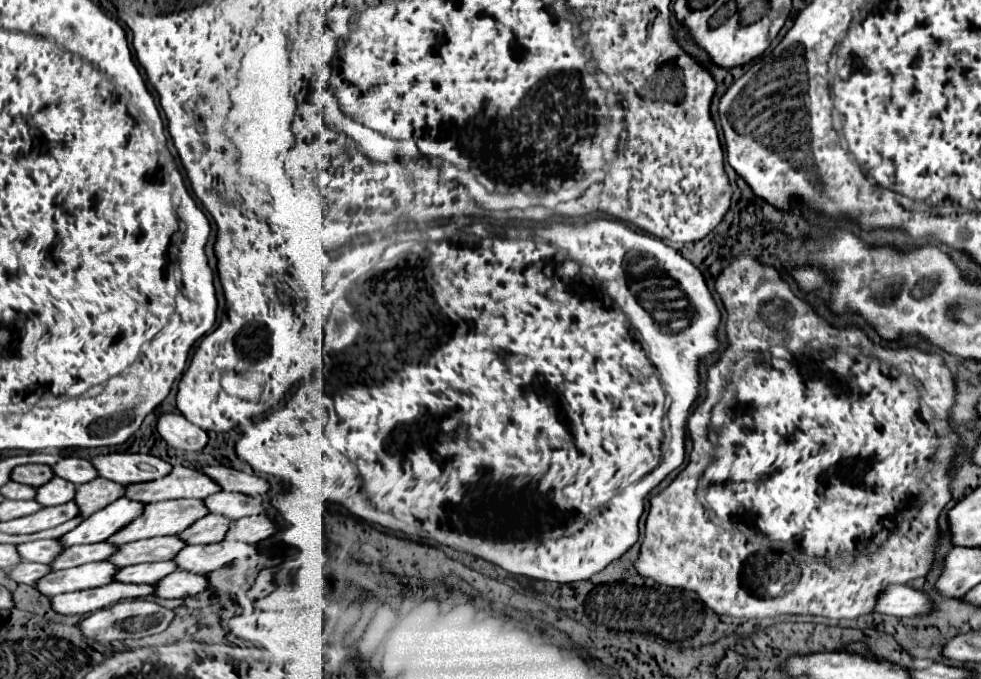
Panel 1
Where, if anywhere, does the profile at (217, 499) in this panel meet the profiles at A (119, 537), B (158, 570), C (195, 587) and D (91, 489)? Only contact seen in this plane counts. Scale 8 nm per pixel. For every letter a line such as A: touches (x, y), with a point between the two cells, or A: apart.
A: touches (206, 506)
B: apart
C: apart
D: apart

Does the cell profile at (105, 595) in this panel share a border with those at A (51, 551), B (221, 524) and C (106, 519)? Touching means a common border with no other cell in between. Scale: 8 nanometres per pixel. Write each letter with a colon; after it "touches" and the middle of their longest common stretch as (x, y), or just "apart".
A: apart
B: apart
C: apart

